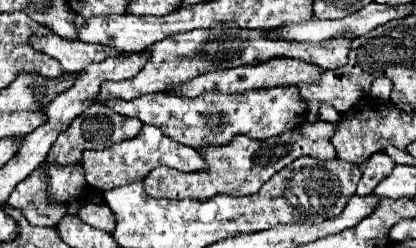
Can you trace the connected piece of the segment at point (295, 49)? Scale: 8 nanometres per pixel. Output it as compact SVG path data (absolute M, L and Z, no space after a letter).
M212 26L208 30L192 30L192 32L168 36L144 50L144 54L148 54L148 62L144 64L140 74L120 82L104 82L96 100L102 102L110 96L116 96L122 100L134 100L142 94L166 92L172 86L190 82L192 78L212 70L254 66L272 58L300 58L324 70L336 70L346 64L346 56L354 40L354 38L330 38L328 42L320 42L320 44L306 44L306 42L300 44L300 42L280 42L280 38L270 38L270 36L272 36L272 30L248 30L240 26Z

